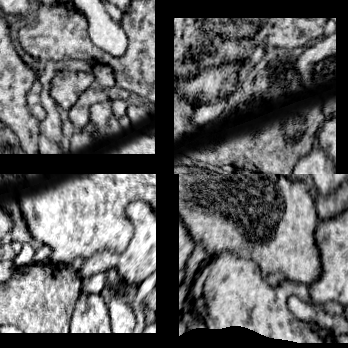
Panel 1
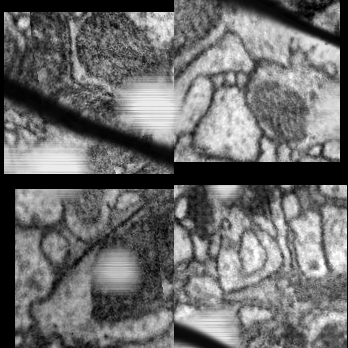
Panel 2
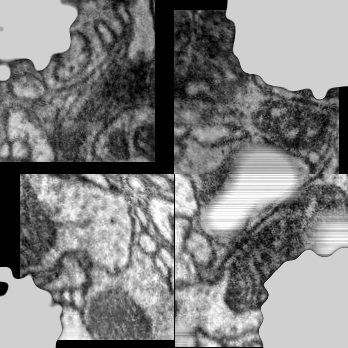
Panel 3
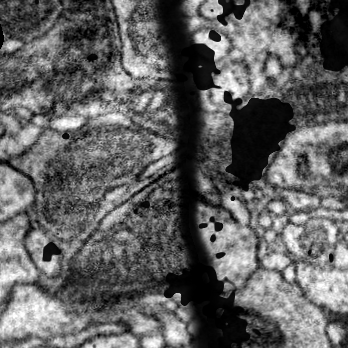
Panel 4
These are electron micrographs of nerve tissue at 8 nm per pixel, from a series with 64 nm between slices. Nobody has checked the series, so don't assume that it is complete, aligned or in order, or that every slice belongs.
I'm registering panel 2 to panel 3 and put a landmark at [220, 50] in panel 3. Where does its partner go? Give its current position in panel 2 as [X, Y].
[42, 48]

